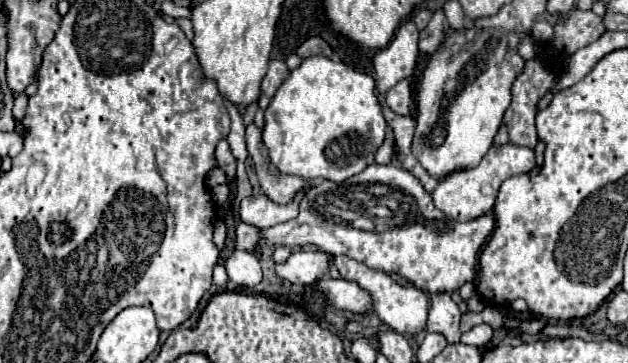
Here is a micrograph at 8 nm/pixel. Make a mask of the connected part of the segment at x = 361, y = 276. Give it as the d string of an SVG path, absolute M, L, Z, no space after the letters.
M334 257L334 265L340 271L340 275L344 279L354 279L358 281L366 291L370 291L372 299L374 299L374 313L378 313L380 321L386 323L388 327L392 327L398 333L410 333L416 335L420 331L424 331L426 327L426 315L428 315L428 297L422 289L416 289L414 285L402 287L396 281L392 281L388 277L388 273L380 273L374 271L370 267L366 267L364 263L352 261L350 257Z

